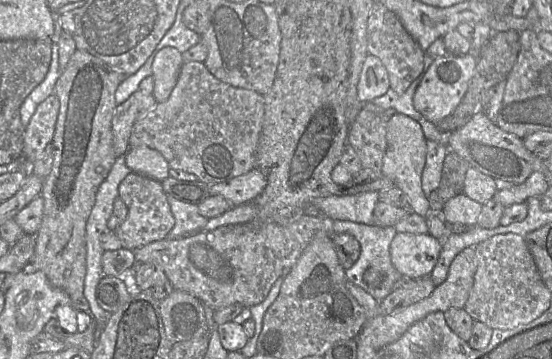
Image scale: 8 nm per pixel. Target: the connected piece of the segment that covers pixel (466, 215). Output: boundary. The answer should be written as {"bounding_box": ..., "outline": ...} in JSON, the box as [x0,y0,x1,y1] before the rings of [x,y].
{"bounding_box":[442,192,481,228],"outline":[[[461,192],[445,202],[442,214],[449,225],[464,225],[471,228],[477,225],[481,210],[480,202]]]}

